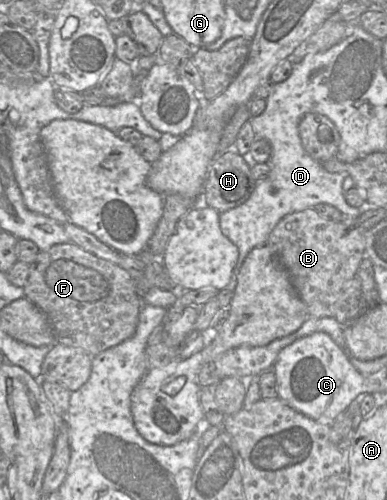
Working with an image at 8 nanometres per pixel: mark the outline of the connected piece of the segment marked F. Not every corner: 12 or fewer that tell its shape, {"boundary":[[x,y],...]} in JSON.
{"boundary":[[71,242],[40,251],[25,298],[56,343],[96,356],[134,335],[123,268]]}

